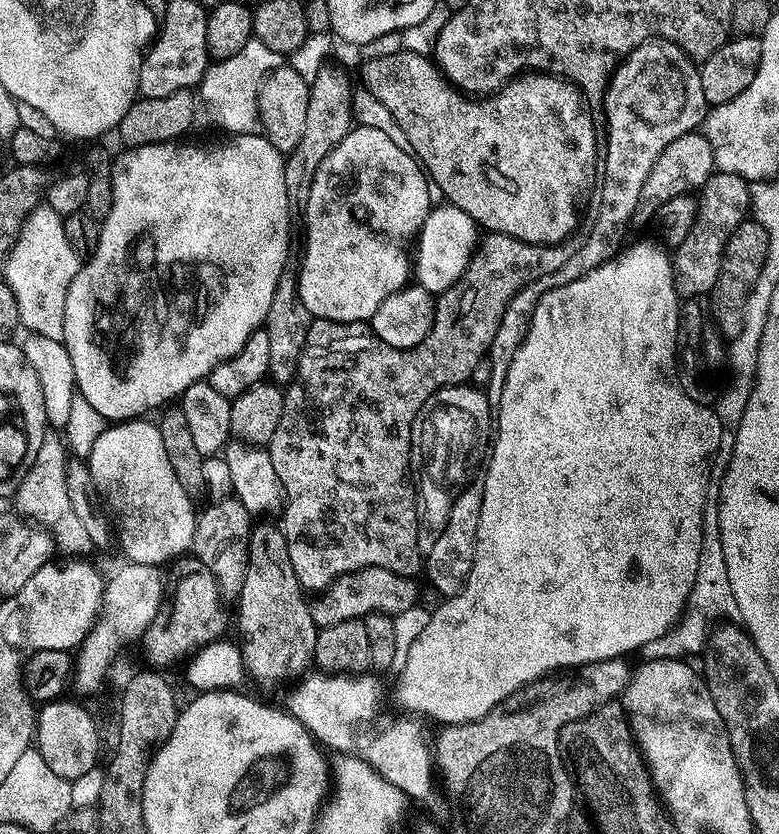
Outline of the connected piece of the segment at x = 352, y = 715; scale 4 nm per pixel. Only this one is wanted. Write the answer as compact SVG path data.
M308 674L303 677L300 683L295 685L296 693L289 698L286 703L287 711L291 712L292 717L306 730L312 734L325 749L332 748L336 752L349 751L348 739L356 732L359 724L364 724L376 712L376 703L380 700L380 688L371 680L371 675L361 674L358 676L337 676L335 674Z

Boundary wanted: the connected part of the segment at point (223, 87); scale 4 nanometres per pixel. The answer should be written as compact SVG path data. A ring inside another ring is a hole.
M250 39L238 54L225 60L209 63L202 83L198 88L201 101L208 103L212 116L224 128L229 128L229 133L244 134L251 126L259 125L258 90L262 80L272 70L268 66L268 51L270 46L258 39Z

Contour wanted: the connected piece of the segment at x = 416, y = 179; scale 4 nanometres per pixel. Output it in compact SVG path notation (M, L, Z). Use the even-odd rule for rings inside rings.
M353 127L344 135L342 142L338 142L338 146L334 146L334 150L330 150L330 154L326 154L322 166L318 166L318 174L314 174L314 186L310 186L310 202L306 202L306 210L302 213L304 228L308 231L308 241L304 244L304 257L298 260L300 297L302 306L306 306L310 315L318 320L333 320L343 324L368 322L371 321L374 310L378 310L378 306L382 306L382 302L386 302L386 298L390 298L390 294L400 291L409 283L410 249L419 237L420 227L424 224L424 220L428 217L434 204L434 201L428 197L428 184L430 188L429 177L415 155L411 151L402 150L389 135L378 129Z

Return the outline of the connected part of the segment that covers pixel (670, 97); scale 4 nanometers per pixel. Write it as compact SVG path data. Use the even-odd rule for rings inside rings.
M659 38L639 44L630 55L616 68L608 83L606 93L606 109L608 108L608 150L602 154L602 172L604 168L604 186L599 189L601 206L594 223L592 236L584 236L583 244L576 254L571 255L555 273L560 282L578 280L590 270L611 260L622 247L624 223L627 225L636 209L640 197L640 188L644 179L650 174L654 162L658 162L658 154L674 142L674 138L682 138L682 134L697 131L703 125L710 105L706 102L706 94L702 94L702 78L699 67L690 59L687 52L674 47L669 40Z

